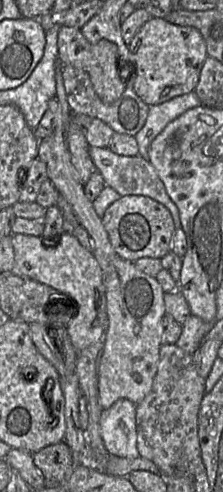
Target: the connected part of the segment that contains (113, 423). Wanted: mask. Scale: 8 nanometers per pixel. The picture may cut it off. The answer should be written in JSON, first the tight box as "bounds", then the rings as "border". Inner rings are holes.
{"bounds":[99,399,139,459],"border":[[[120,399],[102,411],[99,431],[109,454],[131,459],[139,457],[136,408],[137,405],[133,402]]]}

